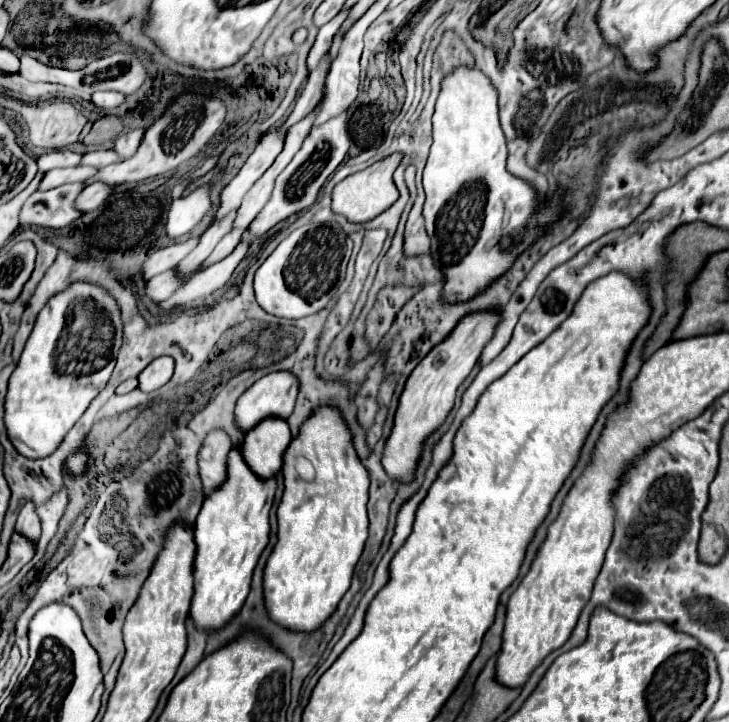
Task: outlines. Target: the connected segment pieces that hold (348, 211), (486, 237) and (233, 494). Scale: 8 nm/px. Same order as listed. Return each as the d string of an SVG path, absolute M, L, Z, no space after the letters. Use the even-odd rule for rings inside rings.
M390 154L390 156L374 162L372 166L344 178L340 184L334 186L332 210L336 214L346 216L350 222L368 222L368 220L376 218L378 214L382 214L386 208L390 208L398 200L398 190L392 180L392 174L398 168L400 160L402 160L402 154Z
M458 66L446 76L446 80L442 80L436 112L432 116L432 136L434 144L422 178L426 192L424 220L432 240L432 260L442 268L442 274L448 280L444 286L444 298L448 302L462 302L476 296L492 280L502 276L514 264L516 256L542 236L546 224L552 224L560 214L560 196L556 192L550 202L538 202L534 188L506 170L506 136L498 120L498 90L482 70ZM508 234L516 242L504 250L500 248L500 240Z
M232 448L222 488L214 488L212 494L206 496L194 522L198 552L194 562L194 598L190 614L200 628L206 628L208 632L222 628L222 624L242 608L250 592L254 566L268 544L274 492L276 478L258 478L244 462L240 448Z

